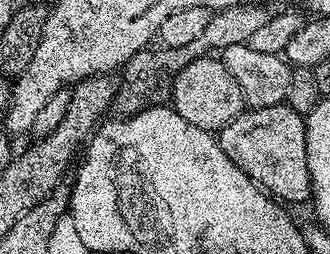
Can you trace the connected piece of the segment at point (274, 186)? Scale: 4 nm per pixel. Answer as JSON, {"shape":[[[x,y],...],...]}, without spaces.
{"shape":[[[288,103],[249,108],[239,113],[221,129],[219,143],[223,154],[227,154],[239,170],[246,172],[278,201],[289,205],[301,204],[304,200],[306,203],[310,199],[313,183],[307,170],[305,116],[297,113]]]}

